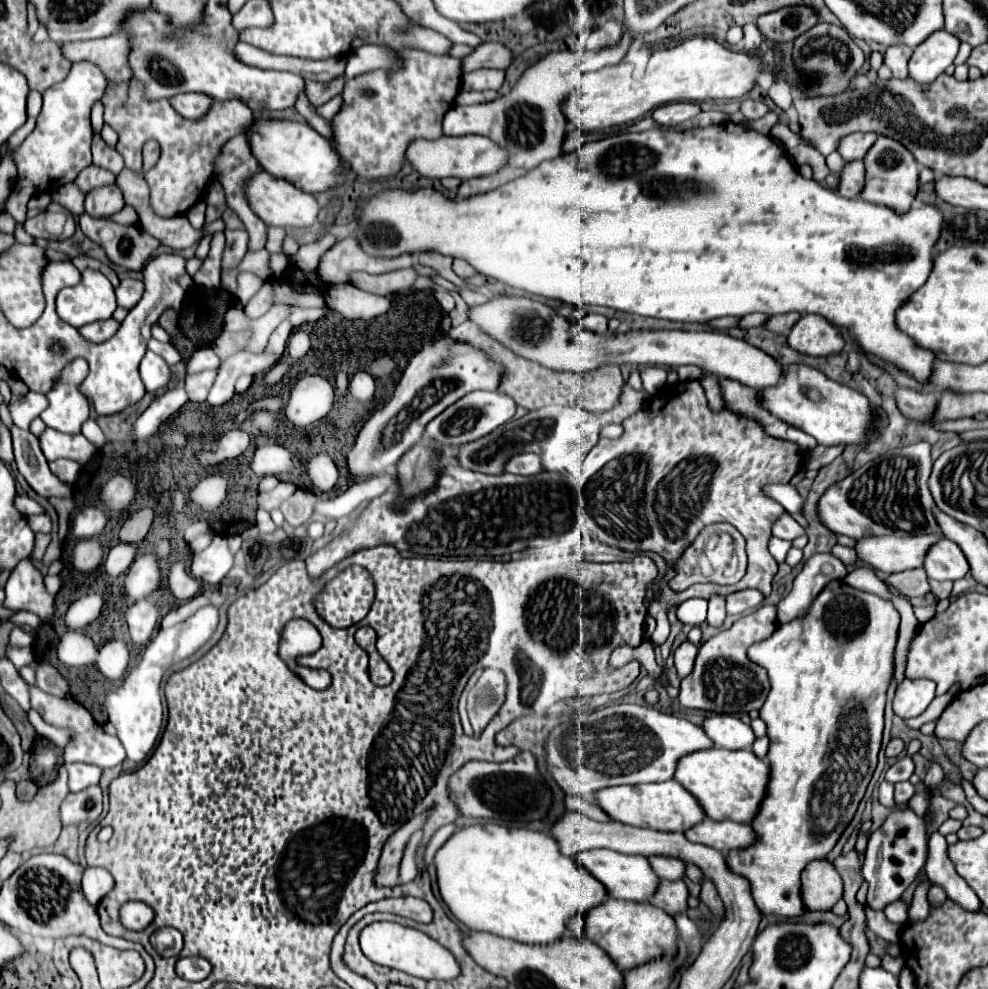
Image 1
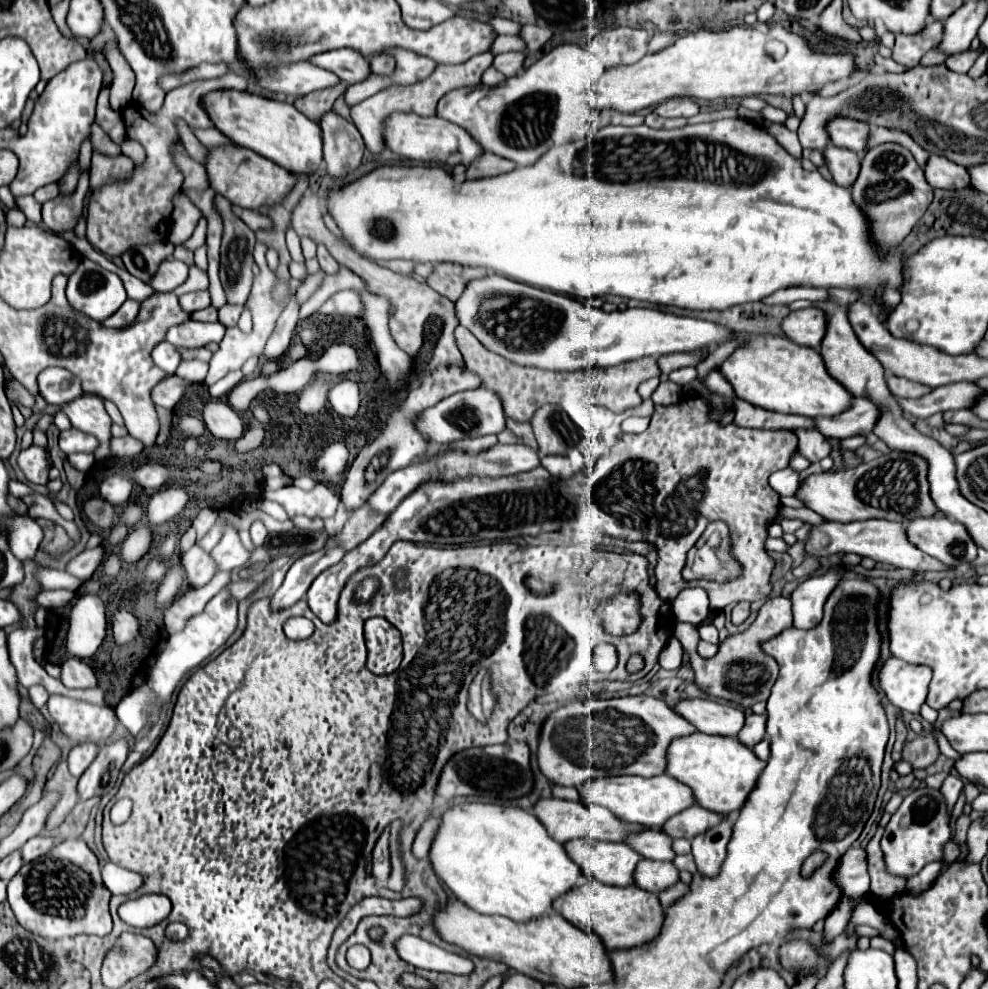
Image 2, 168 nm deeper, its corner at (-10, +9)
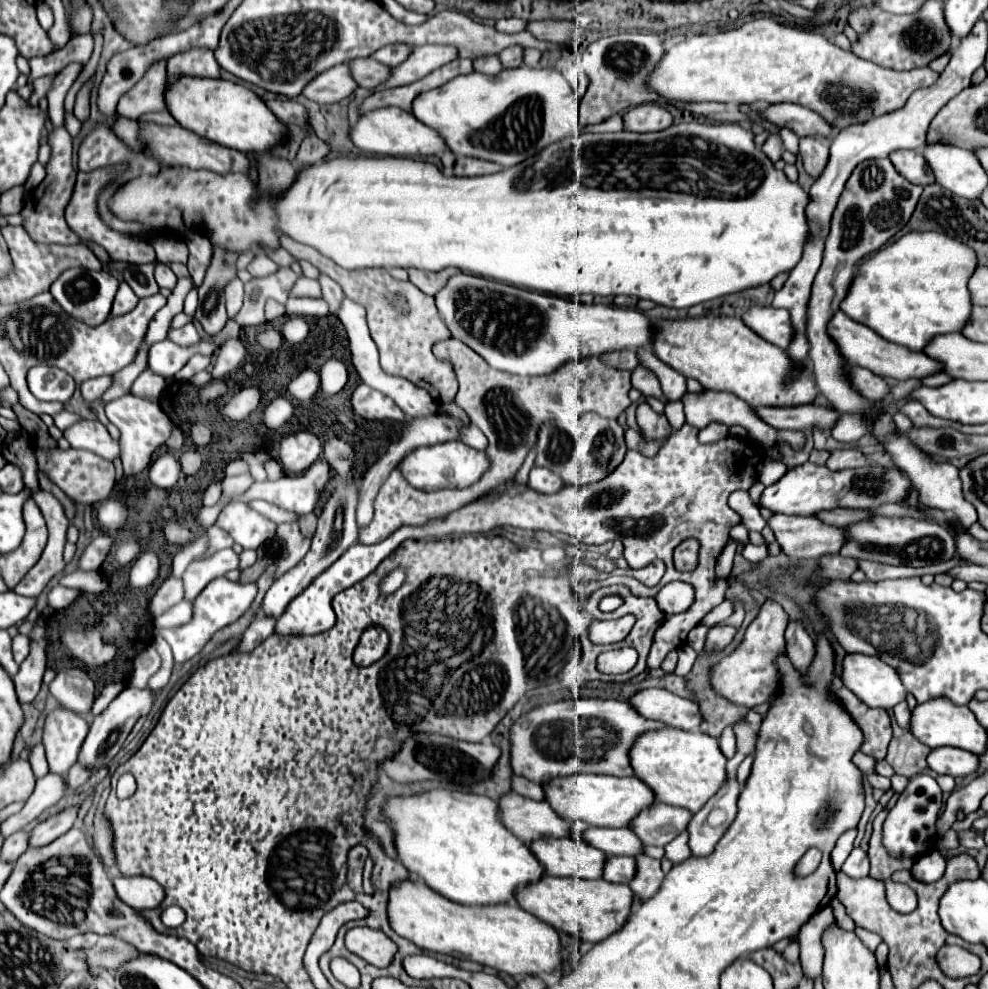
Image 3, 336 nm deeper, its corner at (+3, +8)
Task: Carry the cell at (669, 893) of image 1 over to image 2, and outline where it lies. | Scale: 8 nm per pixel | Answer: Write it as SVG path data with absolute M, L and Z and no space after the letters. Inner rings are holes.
M642 860L636 870L636 884L640 888L650 890L654 894L660 894L662 890L674 886L680 882L680 872L672 862L654 862L654 860Z

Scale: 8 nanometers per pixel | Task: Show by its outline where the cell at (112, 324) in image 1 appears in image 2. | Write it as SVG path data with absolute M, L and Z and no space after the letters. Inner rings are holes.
M126 300L116 312L114 312L114 316L110 316L110 318L106 318L104 322L102 322L102 326L106 326L106 328L126 328L126 326L130 326L132 322L134 322L134 318L136 318L136 314L138 314L138 308L140 308L140 302L134 302L134 300Z

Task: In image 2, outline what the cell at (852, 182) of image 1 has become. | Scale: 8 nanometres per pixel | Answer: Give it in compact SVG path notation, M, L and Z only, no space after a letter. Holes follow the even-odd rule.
M830 144L826 148L824 156L826 156L826 164L834 176L834 182L850 188L856 182L858 172L860 172L860 156L852 150L838 148L834 144Z

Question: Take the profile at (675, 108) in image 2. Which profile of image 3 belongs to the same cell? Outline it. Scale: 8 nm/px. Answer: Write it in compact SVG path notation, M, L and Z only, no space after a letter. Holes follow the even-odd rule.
M645 103L639 107L633 107L623 113L623 129L633 133L651 133L651 131L663 131L673 123L671 113L653 103Z

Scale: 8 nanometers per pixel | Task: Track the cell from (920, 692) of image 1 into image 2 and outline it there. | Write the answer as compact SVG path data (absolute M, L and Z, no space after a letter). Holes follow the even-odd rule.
M890 658L880 666L878 680L894 706L918 714L928 696L932 670L928 666L914 666L898 658Z

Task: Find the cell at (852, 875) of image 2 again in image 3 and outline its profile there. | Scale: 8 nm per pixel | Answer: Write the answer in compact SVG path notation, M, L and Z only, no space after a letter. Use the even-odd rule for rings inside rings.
M861 847L853 849L851 855L847 857L847 861L843 863L841 871L845 871L849 877L857 877L857 879L869 875L869 857L867 857L867 853Z

